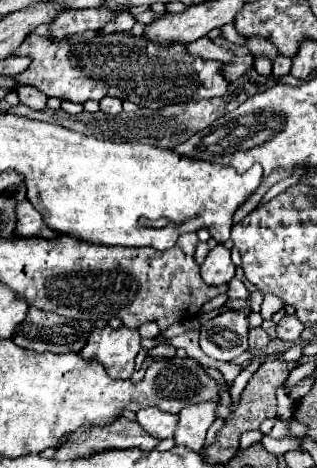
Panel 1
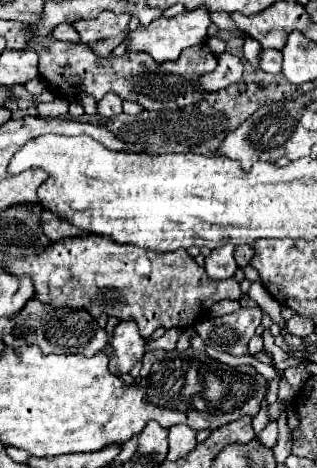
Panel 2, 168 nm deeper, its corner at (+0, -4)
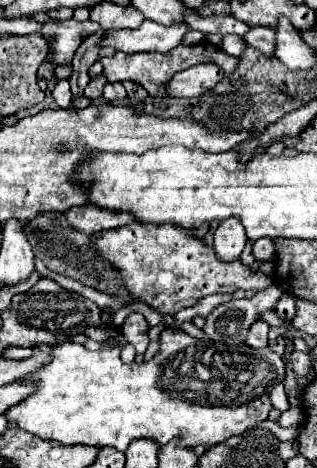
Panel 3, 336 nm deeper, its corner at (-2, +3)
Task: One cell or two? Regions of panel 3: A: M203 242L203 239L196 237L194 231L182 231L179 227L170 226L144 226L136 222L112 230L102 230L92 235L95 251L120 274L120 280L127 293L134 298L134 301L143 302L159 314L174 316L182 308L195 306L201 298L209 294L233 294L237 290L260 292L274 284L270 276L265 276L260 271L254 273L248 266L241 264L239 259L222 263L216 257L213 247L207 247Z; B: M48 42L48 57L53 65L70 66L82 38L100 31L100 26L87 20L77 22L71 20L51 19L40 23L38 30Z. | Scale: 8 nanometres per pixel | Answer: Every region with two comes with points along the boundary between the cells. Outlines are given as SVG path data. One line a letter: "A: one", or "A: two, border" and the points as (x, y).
A: one
B: one

